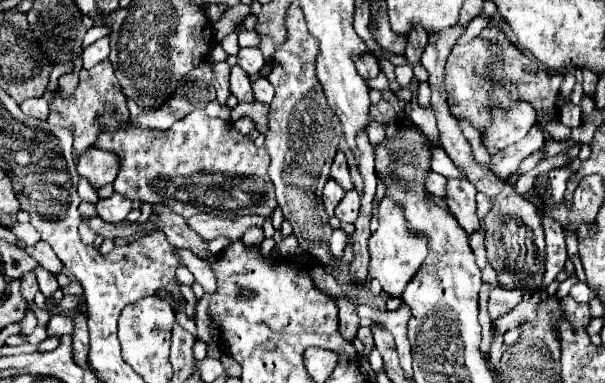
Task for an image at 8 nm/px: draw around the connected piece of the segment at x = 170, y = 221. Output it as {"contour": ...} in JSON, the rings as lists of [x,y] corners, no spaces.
{"contour":[[[153,206],[153,210],[159,214],[159,218],[161,218],[159,226],[167,234],[169,242],[173,242],[173,246],[191,250],[193,254],[197,254],[203,260],[213,258],[213,254],[207,246],[207,240],[203,236],[199,236],[193,228],[189,228],[189,224],[183,216],[171,212],[167,206]]]}

